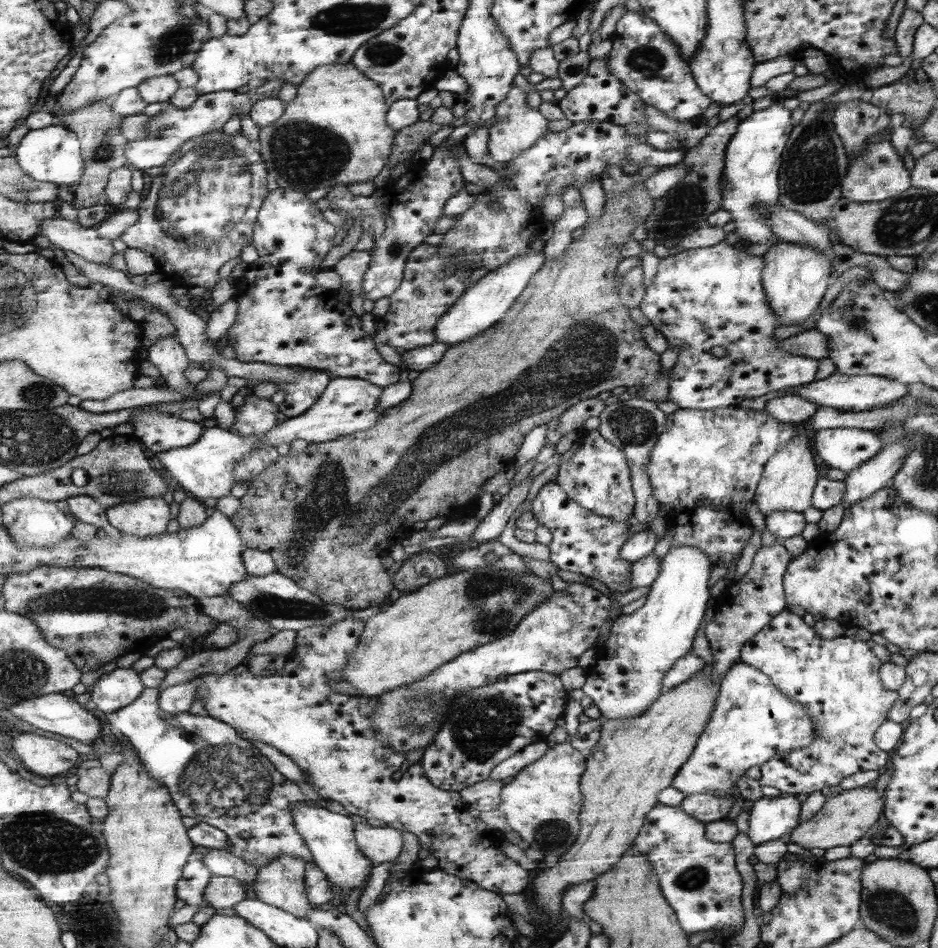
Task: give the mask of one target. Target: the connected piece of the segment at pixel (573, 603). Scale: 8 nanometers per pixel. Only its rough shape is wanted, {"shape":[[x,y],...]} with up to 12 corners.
{"shape":[[553,592],[506,637],[378,697],[384,748],[424,752],[443,702],[532,671],[562,674],[610,600]]}

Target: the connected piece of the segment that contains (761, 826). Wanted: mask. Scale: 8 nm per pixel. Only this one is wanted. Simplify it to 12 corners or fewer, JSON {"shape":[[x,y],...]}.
{"shape":[[797,795],[754,799],[754,845],[786,839],[801,824]]}

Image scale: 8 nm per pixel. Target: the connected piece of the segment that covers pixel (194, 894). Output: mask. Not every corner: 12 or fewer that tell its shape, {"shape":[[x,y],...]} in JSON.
{"shape":[[191,857],[177,882],[187,906],[209,907],[205,890],[213,871]]}

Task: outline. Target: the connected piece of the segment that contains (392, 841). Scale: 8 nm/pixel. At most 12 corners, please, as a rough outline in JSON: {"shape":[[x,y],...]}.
{"shape":[[355,824],[357,845],[374,864],[402,852],[402,832]]}

